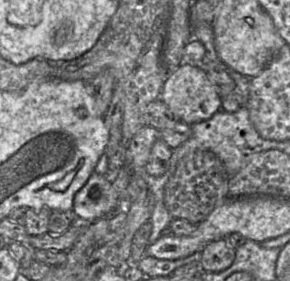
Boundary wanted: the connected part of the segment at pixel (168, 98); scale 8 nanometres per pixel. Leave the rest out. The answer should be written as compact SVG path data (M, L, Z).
M180 65L164 82L161 100L176 120L189 125L209 119L221 109L221 97L200 67Z

